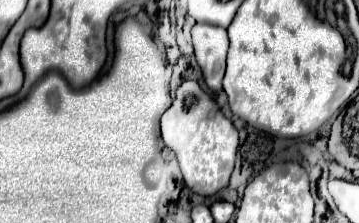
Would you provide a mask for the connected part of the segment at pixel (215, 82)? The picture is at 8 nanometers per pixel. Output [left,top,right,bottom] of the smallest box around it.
[191,23,229,91]

